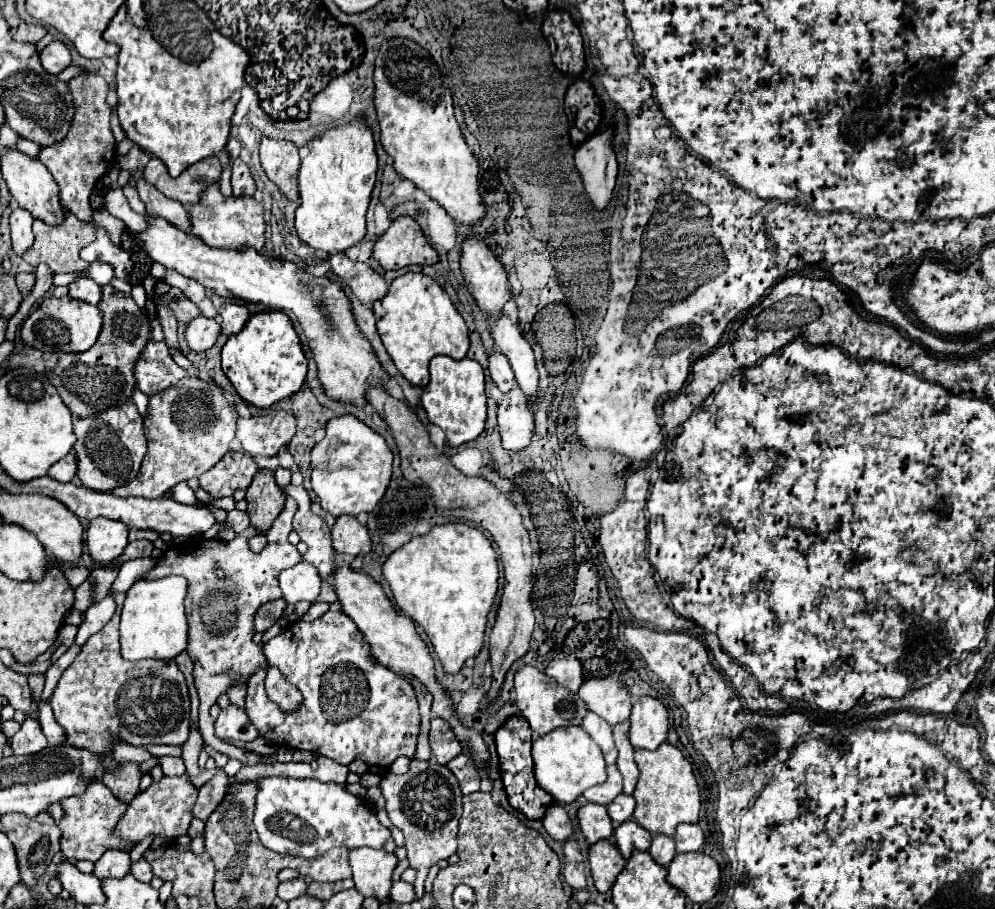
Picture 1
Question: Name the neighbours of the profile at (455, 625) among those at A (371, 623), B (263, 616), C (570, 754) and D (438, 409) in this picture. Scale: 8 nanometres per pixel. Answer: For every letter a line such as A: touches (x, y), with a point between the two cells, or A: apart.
A: touches (401, 612)
B: apart
C: apart
D: apart

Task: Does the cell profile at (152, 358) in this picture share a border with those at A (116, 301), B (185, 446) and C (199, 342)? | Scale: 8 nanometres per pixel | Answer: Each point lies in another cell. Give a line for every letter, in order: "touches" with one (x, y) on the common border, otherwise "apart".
A: touches (138, 361)
B: touches (169, 388)
C: apart

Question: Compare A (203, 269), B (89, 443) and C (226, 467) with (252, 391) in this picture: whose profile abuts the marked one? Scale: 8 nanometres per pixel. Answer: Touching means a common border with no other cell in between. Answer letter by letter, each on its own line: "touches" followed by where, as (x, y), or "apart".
A: touches (276, 310)
B: apart
C: apart

